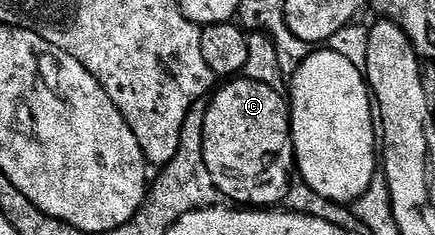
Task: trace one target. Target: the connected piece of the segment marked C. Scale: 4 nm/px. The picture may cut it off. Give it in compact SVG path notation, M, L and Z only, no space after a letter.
M245 76L230 80L223 88L220 86L214 92L216 95L208 109L205 109L209 131L217 131L217 145L209 145L205 149L210 169L197 174L197 205L193 205L195 210L219 207L231 202L251 207L277 207L288 197L293 177L295 181L297 164L290 104L267 82L259 79L254 81Z

